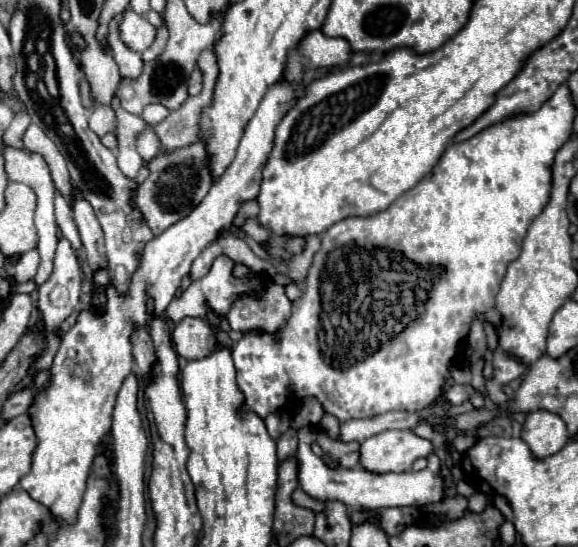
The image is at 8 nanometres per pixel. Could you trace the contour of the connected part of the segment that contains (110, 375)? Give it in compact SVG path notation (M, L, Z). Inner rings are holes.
M320 30L308 32L300 42L298 50L290 52L284 80L274 84L264 100L260 102L254 118L248 122L244 136L238 144L236 158L226 168L222 178L210 188L206 198L182 220L172 224L162 234L154 236L144 252L140 266L132 274L128 292L118 292L112 284L104 288L106 304L102 310L88 308L78 314L76 324L62 336L60 348L50 366L50 382L34 394L34 402L28 408L32 428L36 432L38 444L32 454L32 470L20 480L20 486L62 522L74 522L76 512L82 504L86 490L86 480L98 452L102 438L110 432L112 412L116 396L132 372L132 332L138 328L148 328L154 316L164 314L182 278L190 272L192 262L198 254L214 242L220 232L228 230L234 236L246 236L236 228L234 220L240 206L254 200L262 182L262 168L272 150L274 128L282 116L296 104L304 88L314 78L316 70L330 70L344 66L350 58L350 46L342 38L328 38ZM148 300L154 302L154 310L148 312Z

